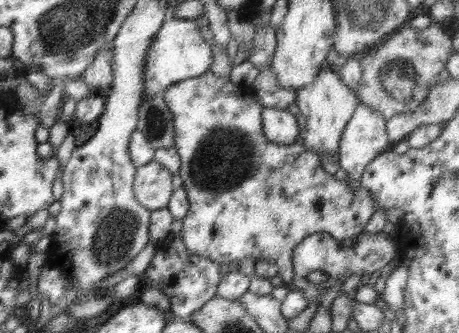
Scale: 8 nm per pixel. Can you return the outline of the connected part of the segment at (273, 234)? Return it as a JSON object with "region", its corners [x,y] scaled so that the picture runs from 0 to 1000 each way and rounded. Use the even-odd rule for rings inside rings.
{"region":[[[453,210],[434,231],[418,231],[390,249],[366,258],[366,267],[355,279],[357,303],[373,333],[381,375],[381,450],[394,483],[390,514],[397,532],[397,562],[405,568],[412,601],[412,628],[405,649],[397,658],[394,709],[401,721],[401,736],[412,757],[449,769],[462,787],[490,787],[503,781],[527,781],[527,775],[553,775],[556,787],[566,781],[593,781],[603,799],[606,823],[614,832],[621,853],[630,856],[641,841],[636,763],[641,745],[678,706],[688,706],[697,697],[710,697],[730,721],[741,727],[754,715],[771,715],[793,697],[795,682],[806,661],[806,652],[830,625],[819,598],[793,565],[771,568],[763,562],[754,544],[734,541],[721,520],[708,517],[699,498],[699,474],[684,456],[669,450],[658,432],[610,435],[588,429],[573,402],[571,333],[573,321],[556,300],[553,258],[536,255],[529,264],[512,261],[492,234],[471,228],[462,213]]]}

